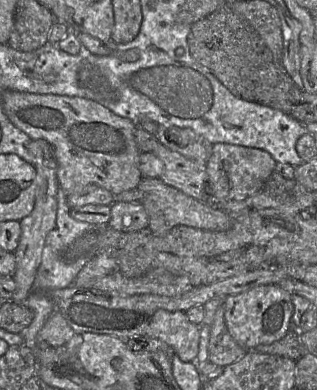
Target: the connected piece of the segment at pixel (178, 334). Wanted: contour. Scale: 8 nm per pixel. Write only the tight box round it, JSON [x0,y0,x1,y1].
[147,310,200,363]

